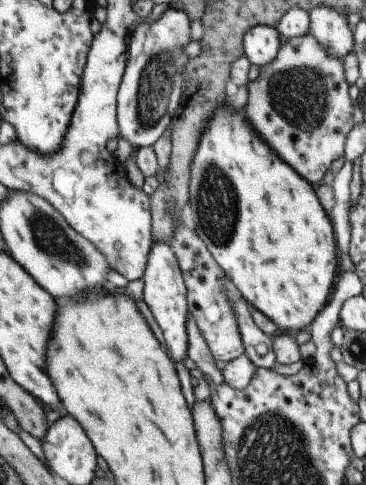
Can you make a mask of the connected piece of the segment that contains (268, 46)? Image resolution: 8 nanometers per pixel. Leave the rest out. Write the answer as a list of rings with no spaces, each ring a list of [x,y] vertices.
[[[256,25],[249,28],[242,36],[243,55],[254,66],[264,66],[276,58],[280,36],[274,26]]]

